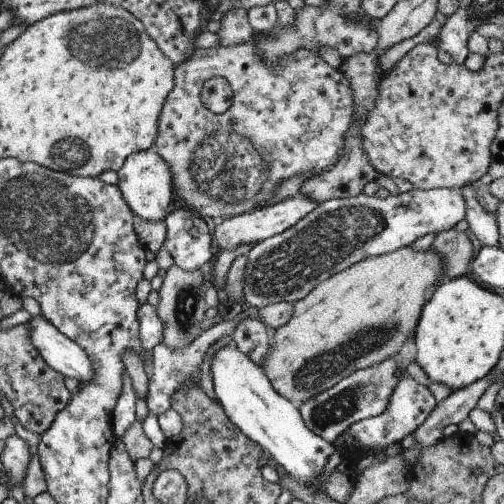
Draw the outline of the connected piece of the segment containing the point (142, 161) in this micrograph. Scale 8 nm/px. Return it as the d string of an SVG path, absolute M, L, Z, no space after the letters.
M153 148L129 154L116 172L116 176L115 186L133 216L144 222L158 222L166 218L167 206L171 202L172 183L167 164Z

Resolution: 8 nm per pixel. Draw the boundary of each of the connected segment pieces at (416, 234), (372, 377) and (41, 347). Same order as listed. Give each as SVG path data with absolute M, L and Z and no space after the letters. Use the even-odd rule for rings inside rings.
M444 187L427 190L413 189L396 196L389 195L384 200L379 200L374 195L365 196L361 193L345 199L330 199L314 207L288 230L252 246L246 256L242 298L249 307L258 310L279 302L294 304L315 288L319 281L327 280L334 273L343 271L367 256L391 253L411 245L430 232L437 234L453 229L457 222L465 217L465 212L465 200L461 192Z
M394 356L380 364L357 370L328 390L304 401L298 407L298 412L305 427L313 432L313 435L318 435L328 444L332 444L339 435L349 429L351 424L382 414L388 397L397 383L396 374L403 369L393 358Z
M38 314L25 324L30 330L32 346L54 372L79 383L93 379L91 362L82 348L58 332L43 316Z

